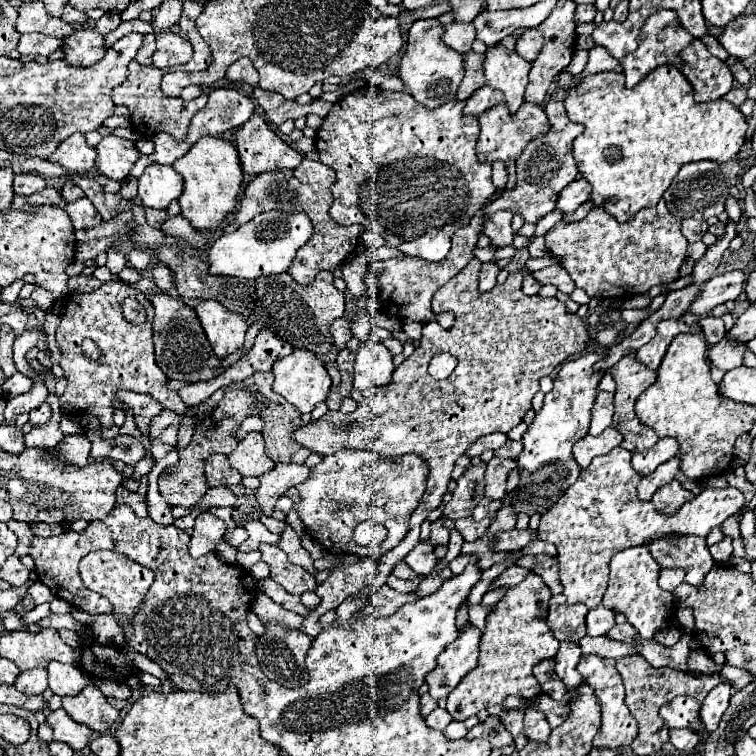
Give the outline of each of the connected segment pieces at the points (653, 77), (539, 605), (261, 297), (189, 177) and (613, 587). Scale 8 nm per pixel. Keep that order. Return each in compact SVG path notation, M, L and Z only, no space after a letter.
M658 66L634 88L626 88L622 72L588 74L568 90L564 106L570 120L584 126L584 132L574 140L574 160L580 178L592 186L590 202L604 208L620 222L632 220L642 208L654 208L682 164L696 160L726 162L734 158L740 152L748 130L744 116L734 104L726 100L696 104L690 82L674 66Z
M530 572L520 584L510 586L506 594L492 606L480 638L478 666L470 670L446 698L448 712L454 720L476 716L488 704L502 704L506 696L530 698L540 692L532 666L540 660L554 658L558 652L558 640L552 636L550 626L546 624L550 596L552 594L544 580L536 572Z
M288 272L256 278L254 320L262 322L264 330L270 330L294 348L304 348L318 356L326 354L332 348L332 336L328 332L330 322L344 314L344 294L332 284L332 280L332 272L320 272L308 286L298 284Z
M202 136L172 168L184 178L184 190L178 198L182 216L198 230L216 230L226 220L226 214L234 210L242 184L242 164L236 146L220 136Z
M646 544L624 548L612 556L610 584L602 598L602 604L606 608L614 612L622 612L626 620L644 638L652 638L664 626L664 622L668 622L668 618L674 612L674 594L658 586L658 572L660 572L660 566L650 556L650 550L646 548Z

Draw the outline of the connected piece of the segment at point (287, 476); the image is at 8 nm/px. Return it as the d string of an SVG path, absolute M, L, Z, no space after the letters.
M276 464L276 468L272 472L262 474L258 478L260 486L254 492L254 498L256 498L262 514L272 516L278 496L282 496L288 488L306 480L308 474L310 474L310 468L306 468L304 464Z

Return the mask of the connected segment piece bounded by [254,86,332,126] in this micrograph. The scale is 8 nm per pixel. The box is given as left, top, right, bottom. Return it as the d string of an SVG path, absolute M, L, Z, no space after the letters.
M260 86L254 88L254 98L262 106L262 110L266 112L268 120L278 126L286 120L296 120L296 118L306 117L308 114L316 114L324 118L328 114L328 110L332 108L332 104L320 102L320 100L301 105L296 100L286 100L284 96L280 96L276 92L268 92Z

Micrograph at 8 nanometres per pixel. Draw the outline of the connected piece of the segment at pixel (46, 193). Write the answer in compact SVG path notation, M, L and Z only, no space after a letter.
M44 188L40 192L34 192L30 196L26 196L26 200L32 206L40 206L40 204L52 204L52 206L60 206L64 200L60 196L60 192L56 188Z

